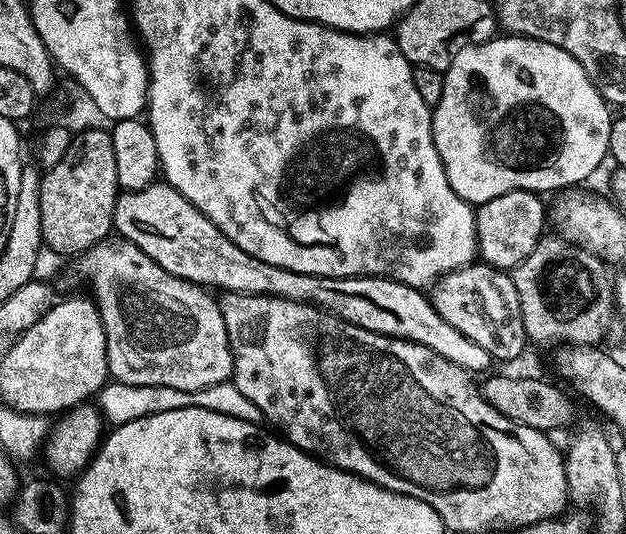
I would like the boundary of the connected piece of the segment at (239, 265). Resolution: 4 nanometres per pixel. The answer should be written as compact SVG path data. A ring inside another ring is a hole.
M164 182L148 184L143 190L134 192L122 191L117 198L113 226L120 239L127 240L147 258L154 260L167 274L175 274L175 278L183 278L192 284L200 284L206 290L222 288L222 293L237 292L240 296L278 296L291 302L314 304L325 312L335 314L355 326L363 326L363 330L371 330L375 334L394 336L400 340L410 340L416 344L427 346L427 350L435 350L449 362L455 362L471 374L485 374L494 367L495 361L483 346L471 342L467 334L459 334L455 326L451 326L443 318L439 318L439 310L435 310L432 299L422 289L407 286L404 280L388 280L383 274L318 274L315 272L296 272L287 270L282 264L272 264L260 256L252 256L247 248L235 246L225 232L210 222L209 217L201 213L200 208L191 206L179 190Z

